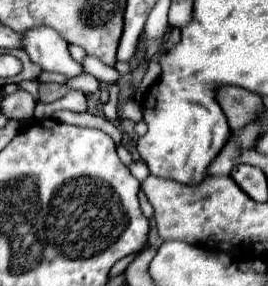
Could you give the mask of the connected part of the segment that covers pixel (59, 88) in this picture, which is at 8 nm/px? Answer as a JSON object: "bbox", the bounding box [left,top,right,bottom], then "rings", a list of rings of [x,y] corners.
{"bbox":[39,83,67,103],"rings":[[[40,83],[39,89],[39,101],[41,103],[53,103],[57,101],[59,97],[63,97],[67,93],[67,87],[65,85],[51,85],[51,83]]]}

